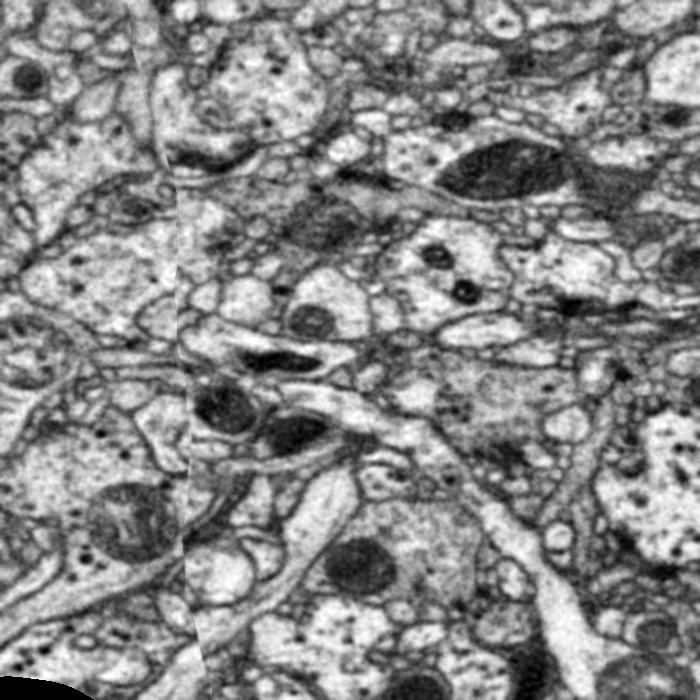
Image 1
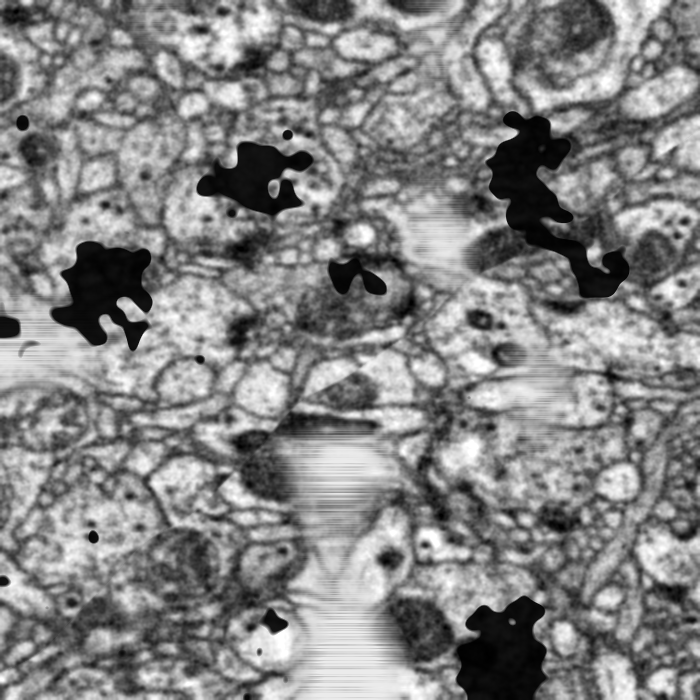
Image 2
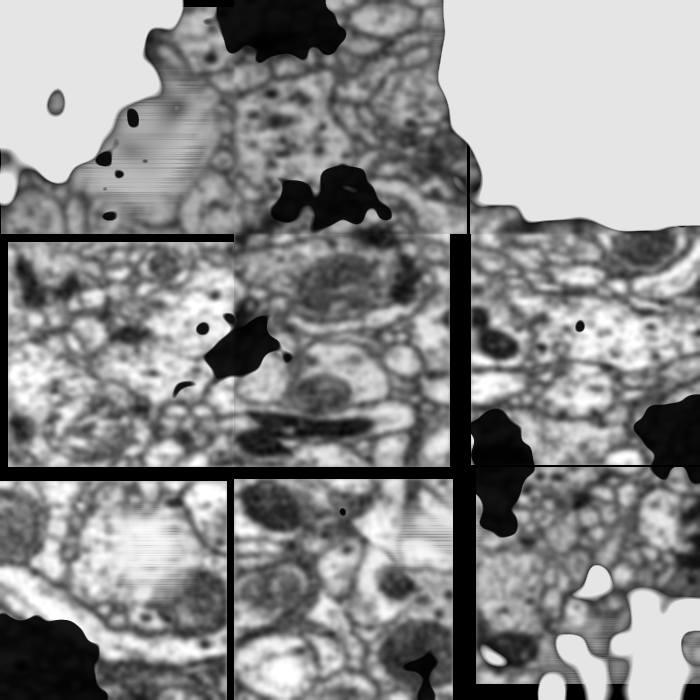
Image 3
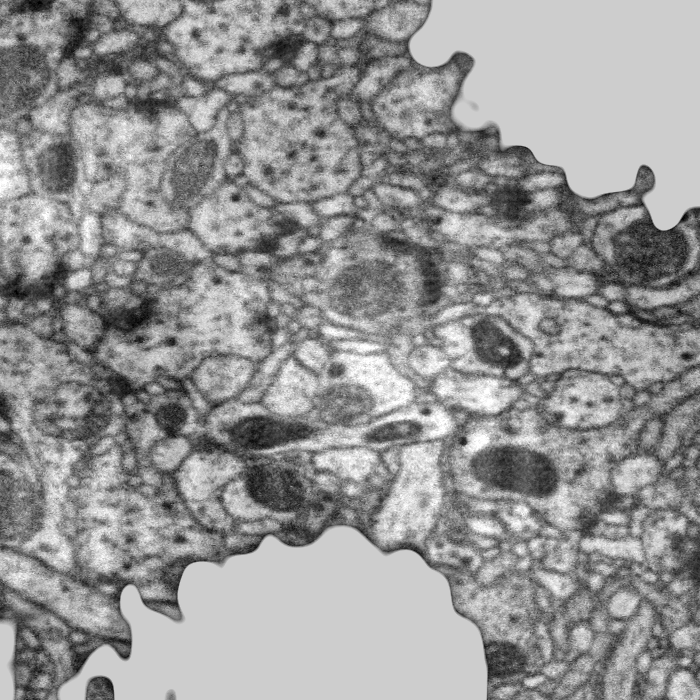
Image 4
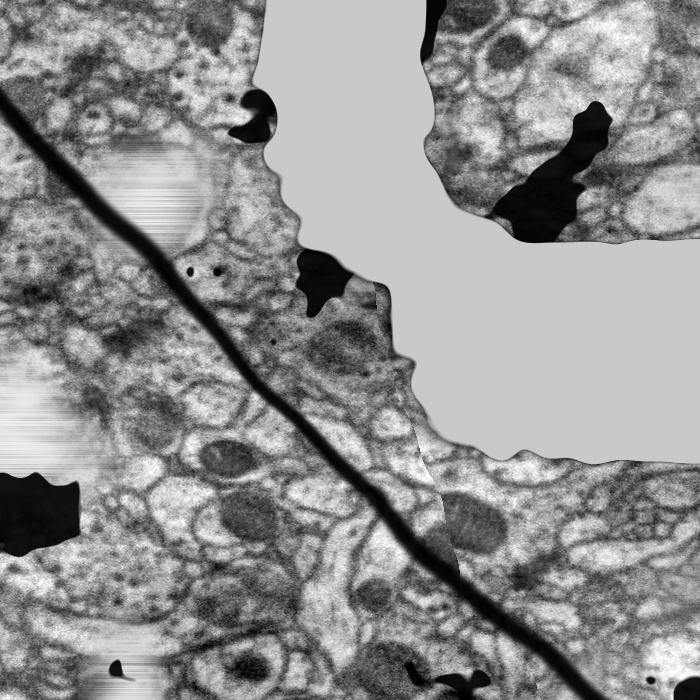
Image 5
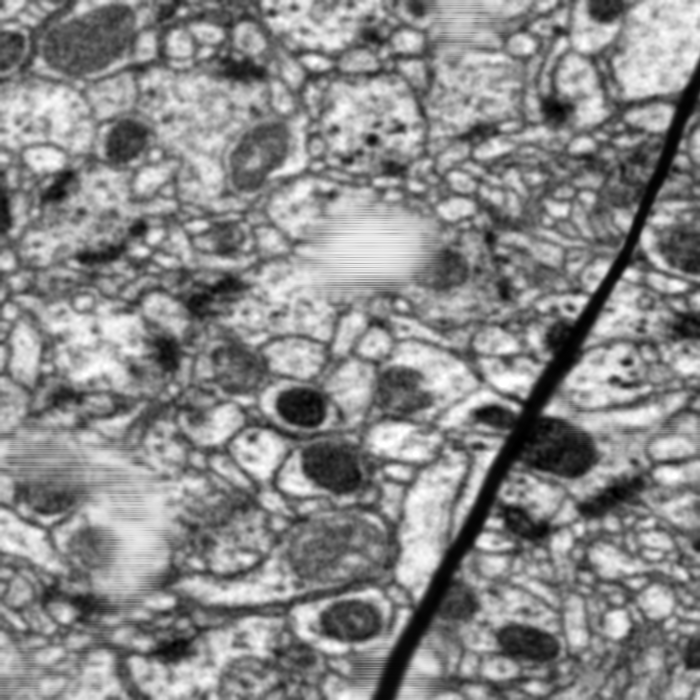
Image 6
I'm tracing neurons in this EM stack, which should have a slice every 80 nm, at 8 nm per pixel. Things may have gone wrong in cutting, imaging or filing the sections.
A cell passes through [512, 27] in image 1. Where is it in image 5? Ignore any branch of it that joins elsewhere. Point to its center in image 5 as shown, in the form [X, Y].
[500, 63]

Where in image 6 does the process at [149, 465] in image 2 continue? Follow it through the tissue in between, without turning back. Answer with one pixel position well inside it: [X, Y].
[208, 431]

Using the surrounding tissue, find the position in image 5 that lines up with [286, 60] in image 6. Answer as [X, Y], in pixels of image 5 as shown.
[194, 132]

